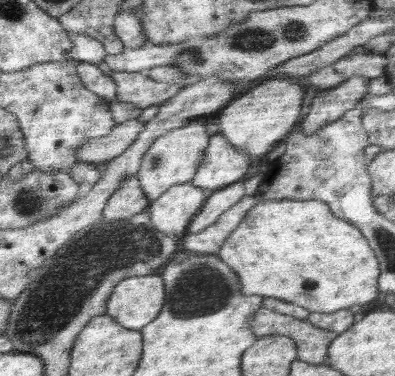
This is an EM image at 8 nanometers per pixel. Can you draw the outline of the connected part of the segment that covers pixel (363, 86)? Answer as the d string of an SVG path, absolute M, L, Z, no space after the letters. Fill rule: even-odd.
M351 75L337 87L317 93L309 113L301 123L297 124L299 131L303 135L313 135L327 123L339 119L344 113L353 109L367 92L369 80L371 80L369 77L363 75Z

